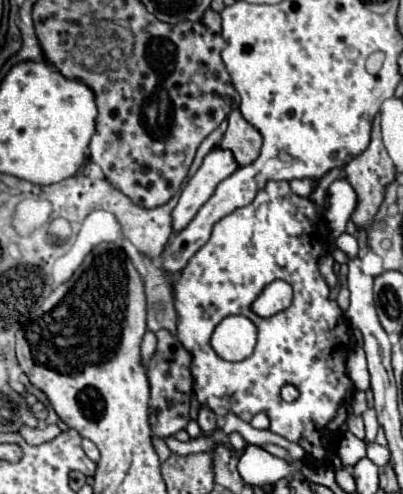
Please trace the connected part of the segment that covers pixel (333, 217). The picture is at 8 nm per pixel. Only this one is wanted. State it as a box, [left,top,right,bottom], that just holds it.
[326,180,358,236]

